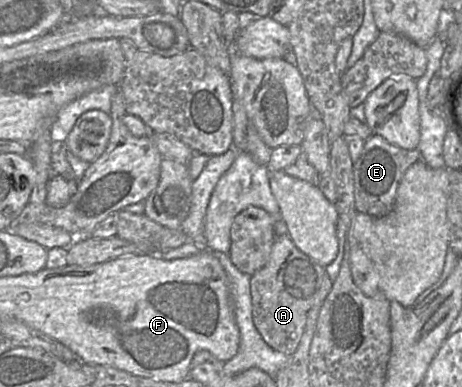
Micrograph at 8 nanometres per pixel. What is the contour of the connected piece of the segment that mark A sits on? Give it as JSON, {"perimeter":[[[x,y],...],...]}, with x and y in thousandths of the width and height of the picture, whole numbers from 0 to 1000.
{"perimeter":[[[623,605],[595,615],[578,682],[556,700],[541,724],[550,840],[569,879],[589,902],[621,920],[632,920],[643,904],[660,853],[665,809],[680,788],[703,705],[701,690],[641,641]]]}

